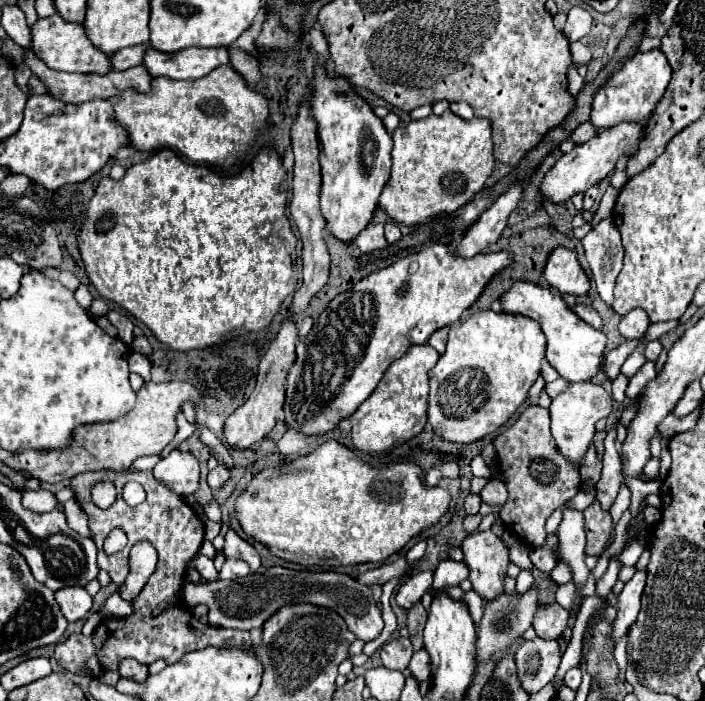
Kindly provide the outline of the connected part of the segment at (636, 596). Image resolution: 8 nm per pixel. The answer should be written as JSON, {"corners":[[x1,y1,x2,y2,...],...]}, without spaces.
{"corners":[[636,572,630,582,626,582,624,590,618,594,618,604,616,604,616,620,612,622,610,630,610,642,616,646,618,640,622,640,628,632,628,628,636,622,638,610,640,610,640,596,644,590,646,582,646,572]]}

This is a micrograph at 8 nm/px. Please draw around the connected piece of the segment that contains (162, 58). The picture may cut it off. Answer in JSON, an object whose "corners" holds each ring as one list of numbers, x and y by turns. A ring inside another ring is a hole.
{"corners":[[224,46,216,50,188,48,178,50,176,54,160,54,160,50,152,48,144,56,144,66,152,76,168,76,174,80,196,80,222,64,230,64]]}

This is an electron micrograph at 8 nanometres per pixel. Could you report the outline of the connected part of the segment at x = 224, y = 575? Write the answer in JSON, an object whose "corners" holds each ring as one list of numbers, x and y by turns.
{"corners":[[228,558,220,570,220,578,222,580,232,580,232,578,240,578,246,576,250,572,248,564,244,560,236,560,236,558]]}

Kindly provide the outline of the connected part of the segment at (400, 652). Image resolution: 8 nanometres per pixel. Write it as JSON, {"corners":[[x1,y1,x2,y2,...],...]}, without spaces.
{"corners":[[394,638,380,648,380,658,382,658,384,666,390,670,404,672,404,674,408,670,412,654,414,654,414,650,412,650,412,644,408,638]]}

